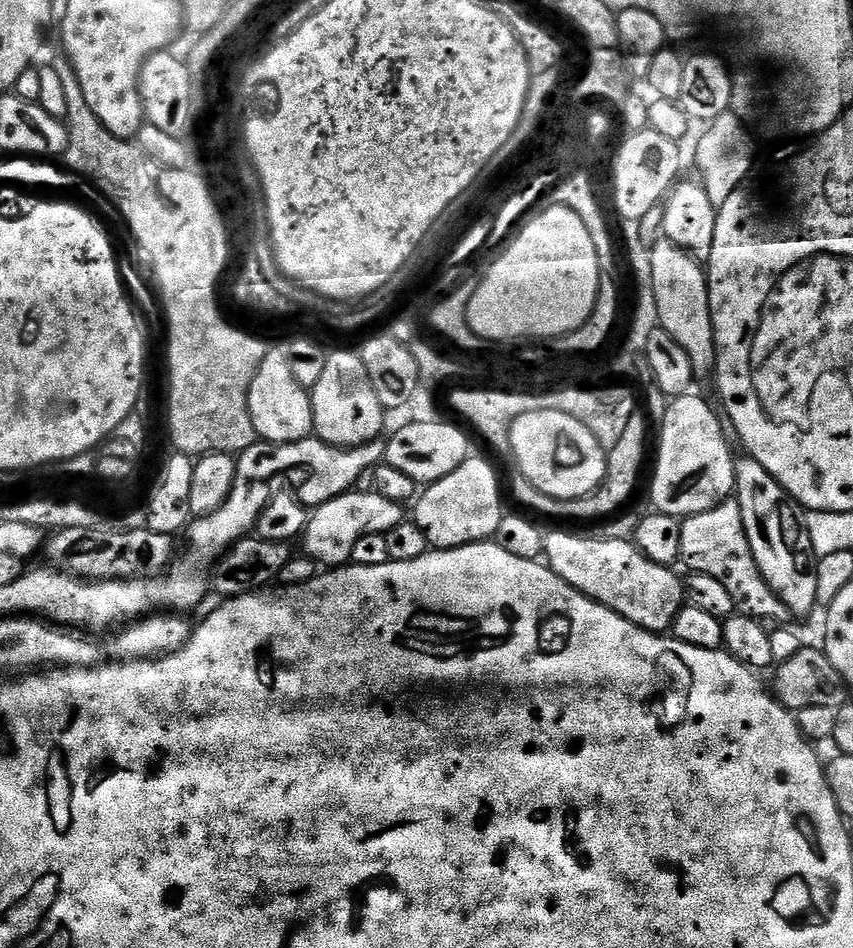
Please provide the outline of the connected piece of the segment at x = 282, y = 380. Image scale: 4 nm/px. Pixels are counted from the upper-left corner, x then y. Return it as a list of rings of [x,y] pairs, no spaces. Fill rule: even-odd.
[[[270,350],[262,358],[248,391],[248,405],[260,440],[268,440],[271,444],[289,444],[307,440],[313,435],[312,397],[309,389],[294,378],[294,370],[290,370],[290,362],[282,350]]]

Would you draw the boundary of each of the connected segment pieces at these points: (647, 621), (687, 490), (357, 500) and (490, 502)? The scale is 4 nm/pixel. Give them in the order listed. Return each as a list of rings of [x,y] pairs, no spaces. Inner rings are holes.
[[[548,530],[544,532],[543,559],[552,572],[558,574],[558,578],[562,578],[570,586],[574,586],[574,590],[591,600],[605,604],[607,608],[647,632],[667,633],[674,618],[686,604],[683,579],[679,575],[676,577],[669,565],[654,562],[646,553],[640,551],[631,539],[603,540],[600,536],[575,536],[572,532]]]
[[[677,396],[664,412],[664,425],[660,428],[660,453],[656,456],[656,473],[652,476],[652,508],[657,512],[683,518],[702,514],[733,495],[736,486],[736,460],[732,448],[724,437],[725,425],[721,417],[700,396]]]
[[[375,490],[344,492],[330,502],[319,504],[309,515],[308,525],[302,533],[303,555],[324,566],[347,565],[352,559],[354,542],[358,542],[362,534],[378,534],[394,530],[394,526],[398,526],[406,518],[404,510],[406,510],[404,504],[378,494]]]
[[[475,458],[464,460],[458,470],[427,485],[419,493],[415,504],[416,524],[422,534],[426,534],[429,545],[436,550],[476,546],[491,541],[498,530],[498,522],[502,522],[506,515],[506,508],[500,501],[500,480],[495,470],[486,461]]]

